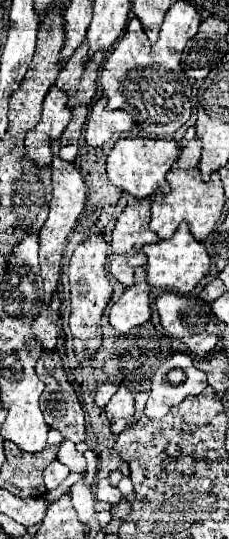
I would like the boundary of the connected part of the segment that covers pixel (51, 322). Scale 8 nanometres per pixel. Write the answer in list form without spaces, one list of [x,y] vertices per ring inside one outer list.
[[[55,305],[45,307],[41,315],[33,321],[33,333],[35,341],[43,347],[43,351],[53,351],[57,337],[59,337],[59,309]]]

